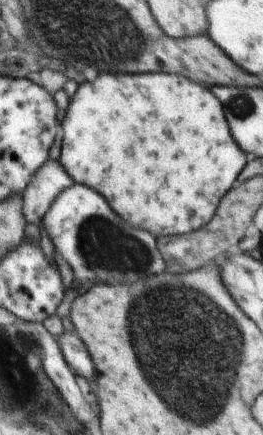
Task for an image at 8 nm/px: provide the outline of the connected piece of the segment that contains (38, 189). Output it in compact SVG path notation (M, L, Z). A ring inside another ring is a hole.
M60 159L58 162L46 162L22 195L22 214L26 225L37 225L57 194L73 184L74 180L60 164Z

